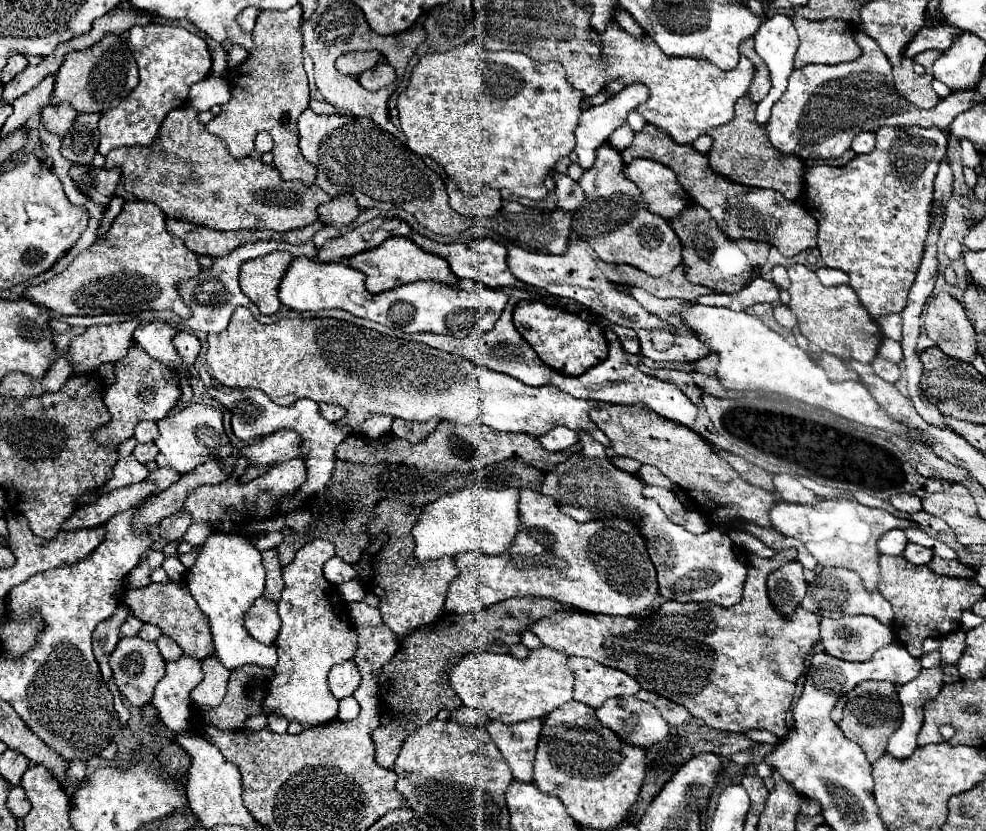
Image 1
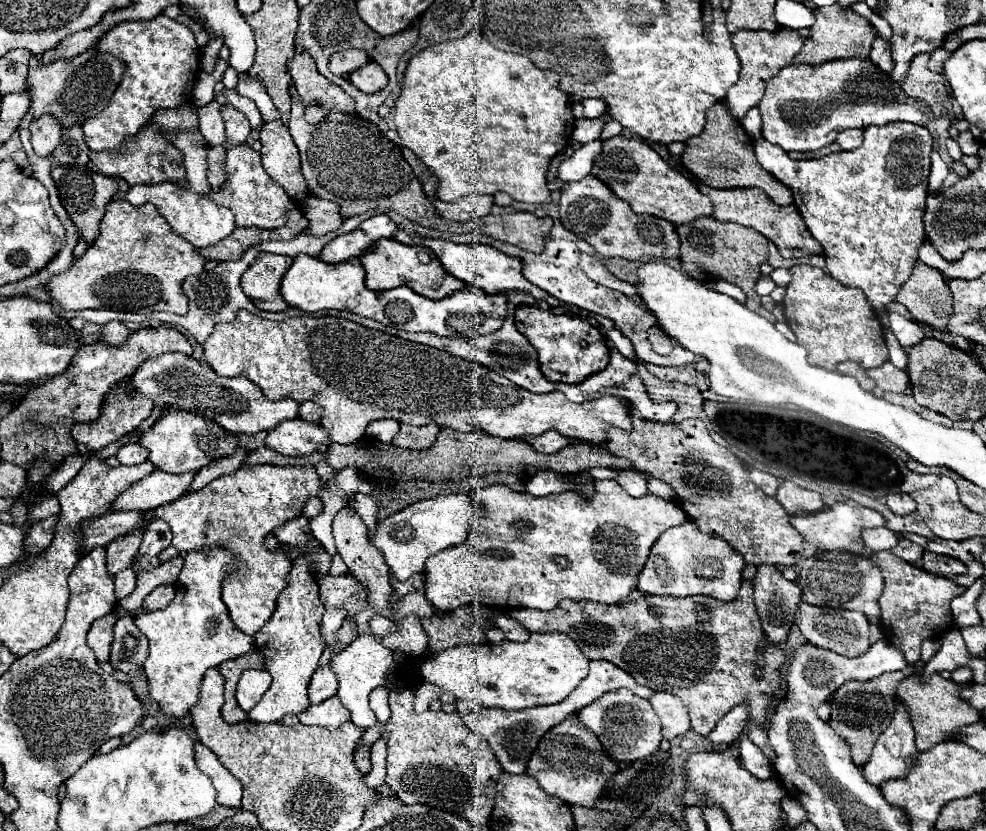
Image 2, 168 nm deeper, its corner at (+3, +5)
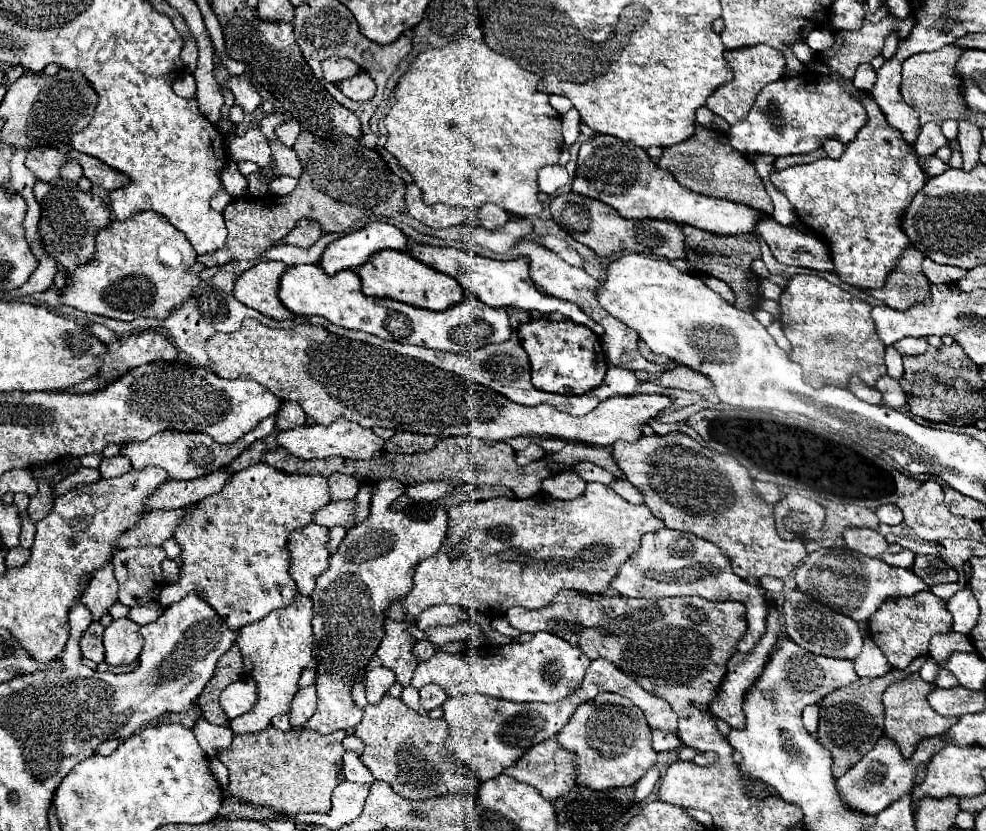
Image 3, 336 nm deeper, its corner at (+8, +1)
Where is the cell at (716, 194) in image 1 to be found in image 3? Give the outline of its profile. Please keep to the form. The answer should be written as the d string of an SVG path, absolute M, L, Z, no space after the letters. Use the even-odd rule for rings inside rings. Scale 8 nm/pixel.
M773 218L761 220L757 234L767 242L771 254L781 264L809 268L817 272L833 272L829 248L817 236L801 234L791 226L781 226Z

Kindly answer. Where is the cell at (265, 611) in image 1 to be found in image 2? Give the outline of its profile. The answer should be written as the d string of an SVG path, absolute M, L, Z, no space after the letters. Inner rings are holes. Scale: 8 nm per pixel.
M268 464L242 466L234 474L214 480L198 492L184 494L176 502L156 508L156 516L162 518L164 522L168 522L168 526L174 534L172 546L176 550L196 550L196 548L202 548L208 544L216 544L216 546L224 546L224 548L232 550L244 562L244 566L236 574L230 574L226 578L224 588L222 588L222 600L228 606L230 618L236 624L236 628L240 628L244 634L254 636L274 614L276 598L282 592L282 588L286 586L286 574L290 570L290 560L286 558L282 548L278 548L276 552L268 552L264 548L264 538L276 526L284 524L292 518L298 518L302 514L302 508L304 508L308 496L318 496L318 490L320 490L320 478L312 466L268 466Z

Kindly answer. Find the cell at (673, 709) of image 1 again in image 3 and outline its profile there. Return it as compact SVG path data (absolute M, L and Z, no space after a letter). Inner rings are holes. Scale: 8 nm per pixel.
M663 730L653 732L653 750L655 752L671 752L671 750L679 750L679 746L681 746L681 740L677 734L663 732Z

